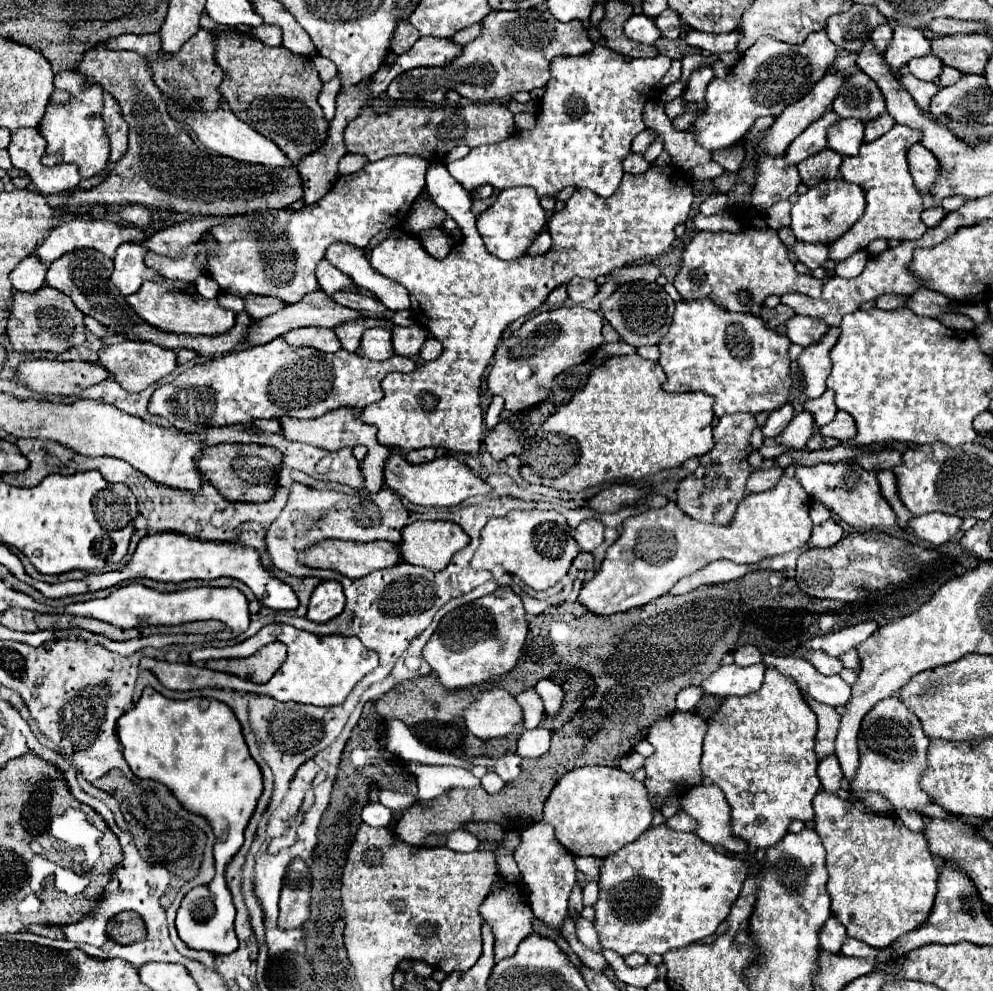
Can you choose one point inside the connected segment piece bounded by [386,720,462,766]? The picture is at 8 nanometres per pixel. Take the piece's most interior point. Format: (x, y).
(399, 740)

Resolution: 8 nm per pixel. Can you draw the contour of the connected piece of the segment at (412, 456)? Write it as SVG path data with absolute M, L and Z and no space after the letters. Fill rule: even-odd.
M420 448L420 450L412 450L408 452L406 460L410 464L424 464L424 462L430 462L436 458L436 450L434 448Z

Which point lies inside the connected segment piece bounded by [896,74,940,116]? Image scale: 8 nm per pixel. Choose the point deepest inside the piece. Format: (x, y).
(921, 91)

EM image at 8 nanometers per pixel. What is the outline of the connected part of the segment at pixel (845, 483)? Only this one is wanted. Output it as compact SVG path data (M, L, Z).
M854 462L814 464L814 466L796 466L796 480L816 502L822 502L830 512L836 512L840 520L844 520L846 524L854 526L860 532L896 526L896 516L880 494L876 472L868 472Z

